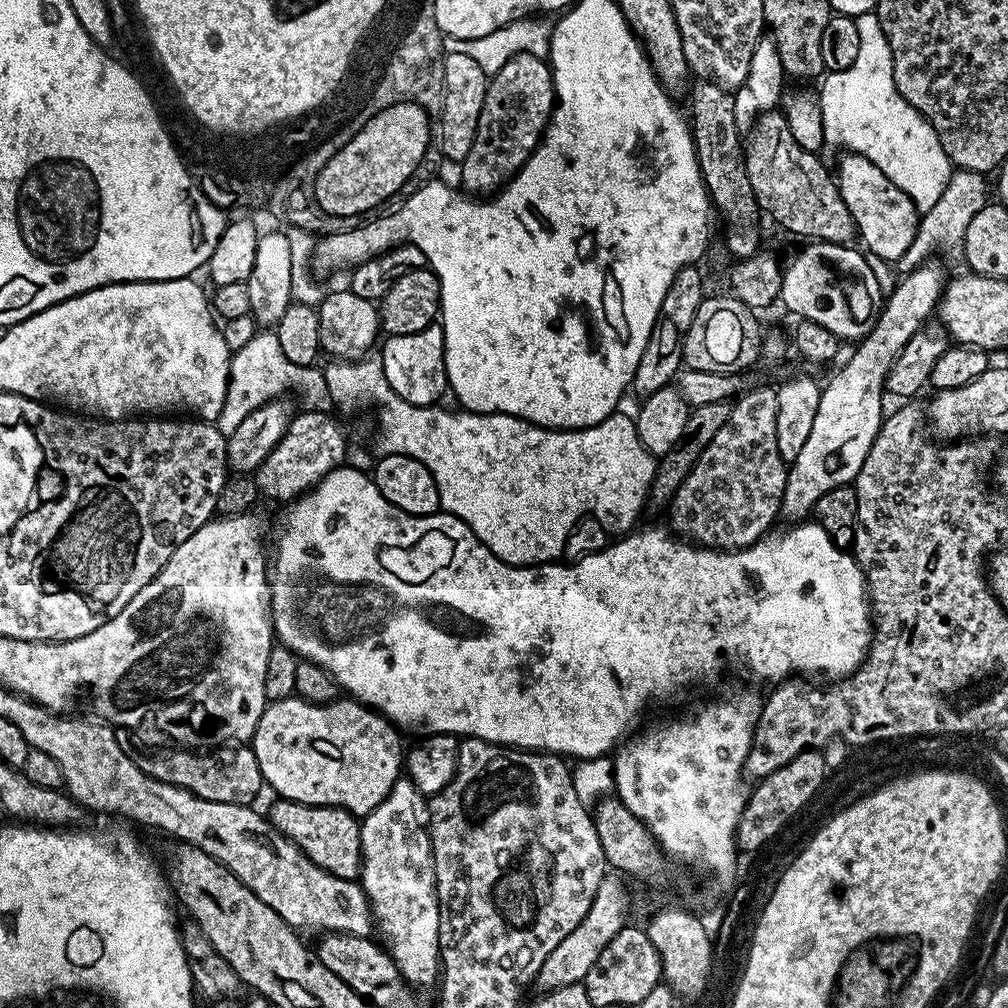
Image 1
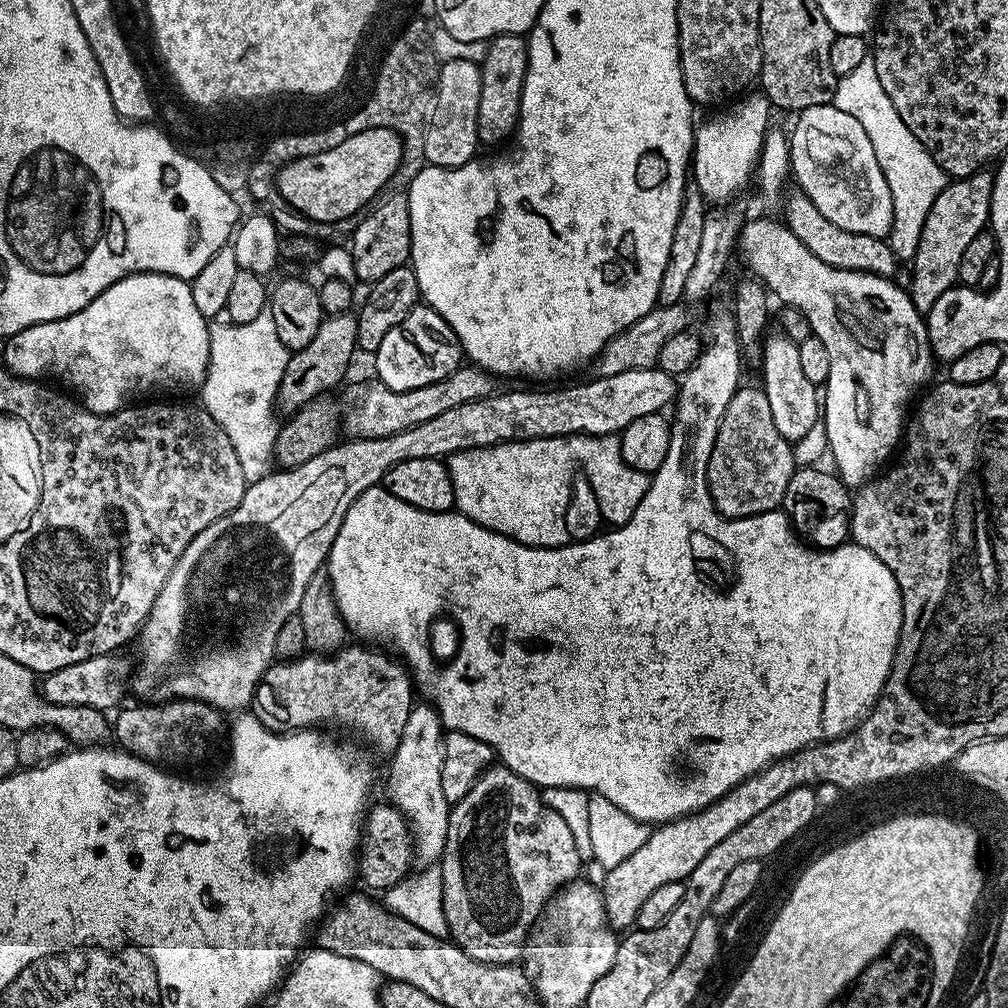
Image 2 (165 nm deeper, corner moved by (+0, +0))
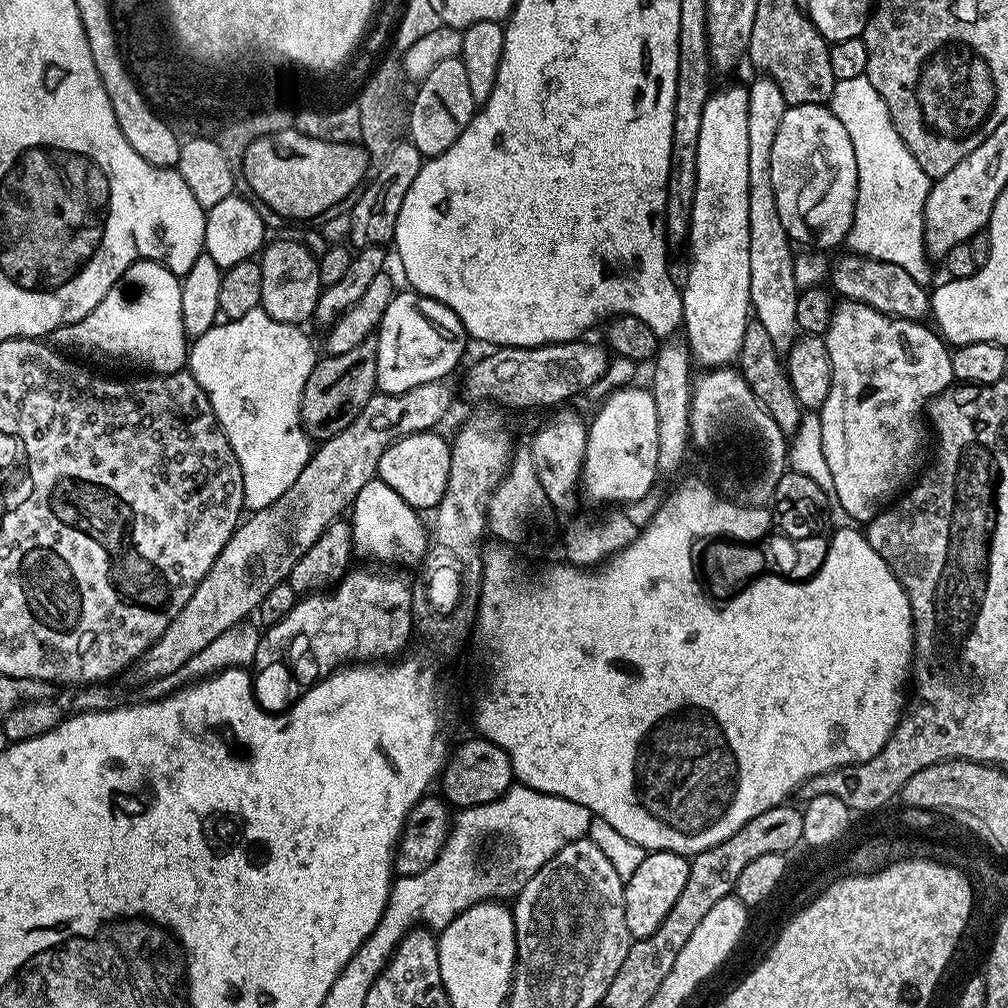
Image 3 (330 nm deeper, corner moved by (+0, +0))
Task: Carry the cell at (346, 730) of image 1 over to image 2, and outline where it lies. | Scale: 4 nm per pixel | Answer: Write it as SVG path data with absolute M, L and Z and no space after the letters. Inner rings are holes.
M356 642L356 645L354 645L353 648L350 648L350 646L344 646L340 649L339 652L330 656L305 654L303 656L296 657L295 660L285 660L283 662L273 662L269 664L268 668L264 671L264 676L260 680L260 685L256 688L256 694L254 697L254 714L262 723L264 723L265 728L270 729L272 732L295 732L297 730L312 730L315 729L317 726L324 726L320 724L333 724L333 726L336 728L349 728L350 731L357 732L357 734L360 736L365 736L365 738L368 739L369 742L372 743L378 751L384 752L384 754L391 754L394 750L398 750L398 742L402 738L402 726L406 726L406 718L410 718L410 710L412 709L412 705L414 703L414 697L412 697L412 684L414 685L413 677L410 675L407 667L405 667L405 665L401 663L399 659L393 658L391 655L389 655L387 651L381 650L379 647L365 646L363 643Z

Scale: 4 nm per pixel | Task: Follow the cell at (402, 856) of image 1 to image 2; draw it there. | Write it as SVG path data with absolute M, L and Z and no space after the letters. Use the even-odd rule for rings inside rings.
M413 703L410 718L402 726L398 750L390 754L392 773L388 776L387 799L408 819L414 837L414 856L421 865L432 866L444 855L450 826L450 805L442 794L442 746L445 727L431 703Z

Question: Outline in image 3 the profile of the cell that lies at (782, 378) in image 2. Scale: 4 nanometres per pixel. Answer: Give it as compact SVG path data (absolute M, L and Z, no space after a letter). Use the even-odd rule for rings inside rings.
M760 74L753 84L747 85L750 98L750 298L752 299L751 311L754 318L764 326L770 334L771 341L781 354L786 354L798 335L796 323L796 311L798 310L798 285L794 278L793 241L788 239L786 230L782 226L782 218L778 216L778 202L774 198L774 186L772 185L771 151L774 150L774 140L778 138L778 128L782 126L782 120L789 104L778 86L778 82L771 77Z

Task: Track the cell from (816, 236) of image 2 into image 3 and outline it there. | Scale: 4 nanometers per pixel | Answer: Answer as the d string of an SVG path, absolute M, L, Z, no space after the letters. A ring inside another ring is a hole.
M844 254L837 264L831 265L831 280L831 291L837 297L862 302L882 314L896 316L898 320L923 321L929 315L929 289L923 284L914 282L914 278L910 278L910 274L902 270L902 266L894 266L894 262L882 262L865 256Z

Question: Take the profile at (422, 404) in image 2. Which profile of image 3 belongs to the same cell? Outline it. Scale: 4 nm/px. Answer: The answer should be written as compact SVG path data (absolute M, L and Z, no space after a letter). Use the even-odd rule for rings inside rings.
M581 338L533 348L496 348L469 366L460 386L462 394L470 400L493 400L510 408L552 408L564 404L603 378L610 352L600 344Z

